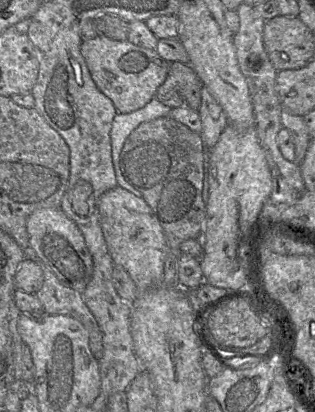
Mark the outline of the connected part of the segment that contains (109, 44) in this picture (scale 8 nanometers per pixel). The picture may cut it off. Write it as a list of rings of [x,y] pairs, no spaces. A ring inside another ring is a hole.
[[[105,36],[82,40],[80,52],[97,88],[112,101],[117,113],[121,114],[136,111],[151,101],[158,87],[165,81],[170,66],[156,50]]]

